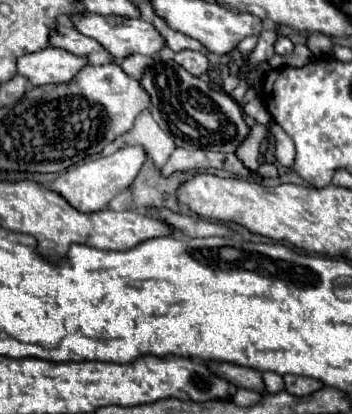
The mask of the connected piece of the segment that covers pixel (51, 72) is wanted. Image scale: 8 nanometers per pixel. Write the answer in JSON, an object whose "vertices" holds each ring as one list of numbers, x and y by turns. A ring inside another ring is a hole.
{"vertices":[[45,48,17,58,17,74,25,76,31,86,69,82,83,66,83,56,75,56,61,48]]}

